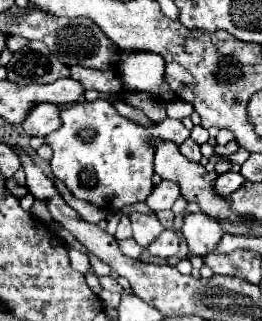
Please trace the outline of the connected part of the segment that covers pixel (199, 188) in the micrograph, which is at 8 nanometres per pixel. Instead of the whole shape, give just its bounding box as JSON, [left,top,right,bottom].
[153,141,239,221]

